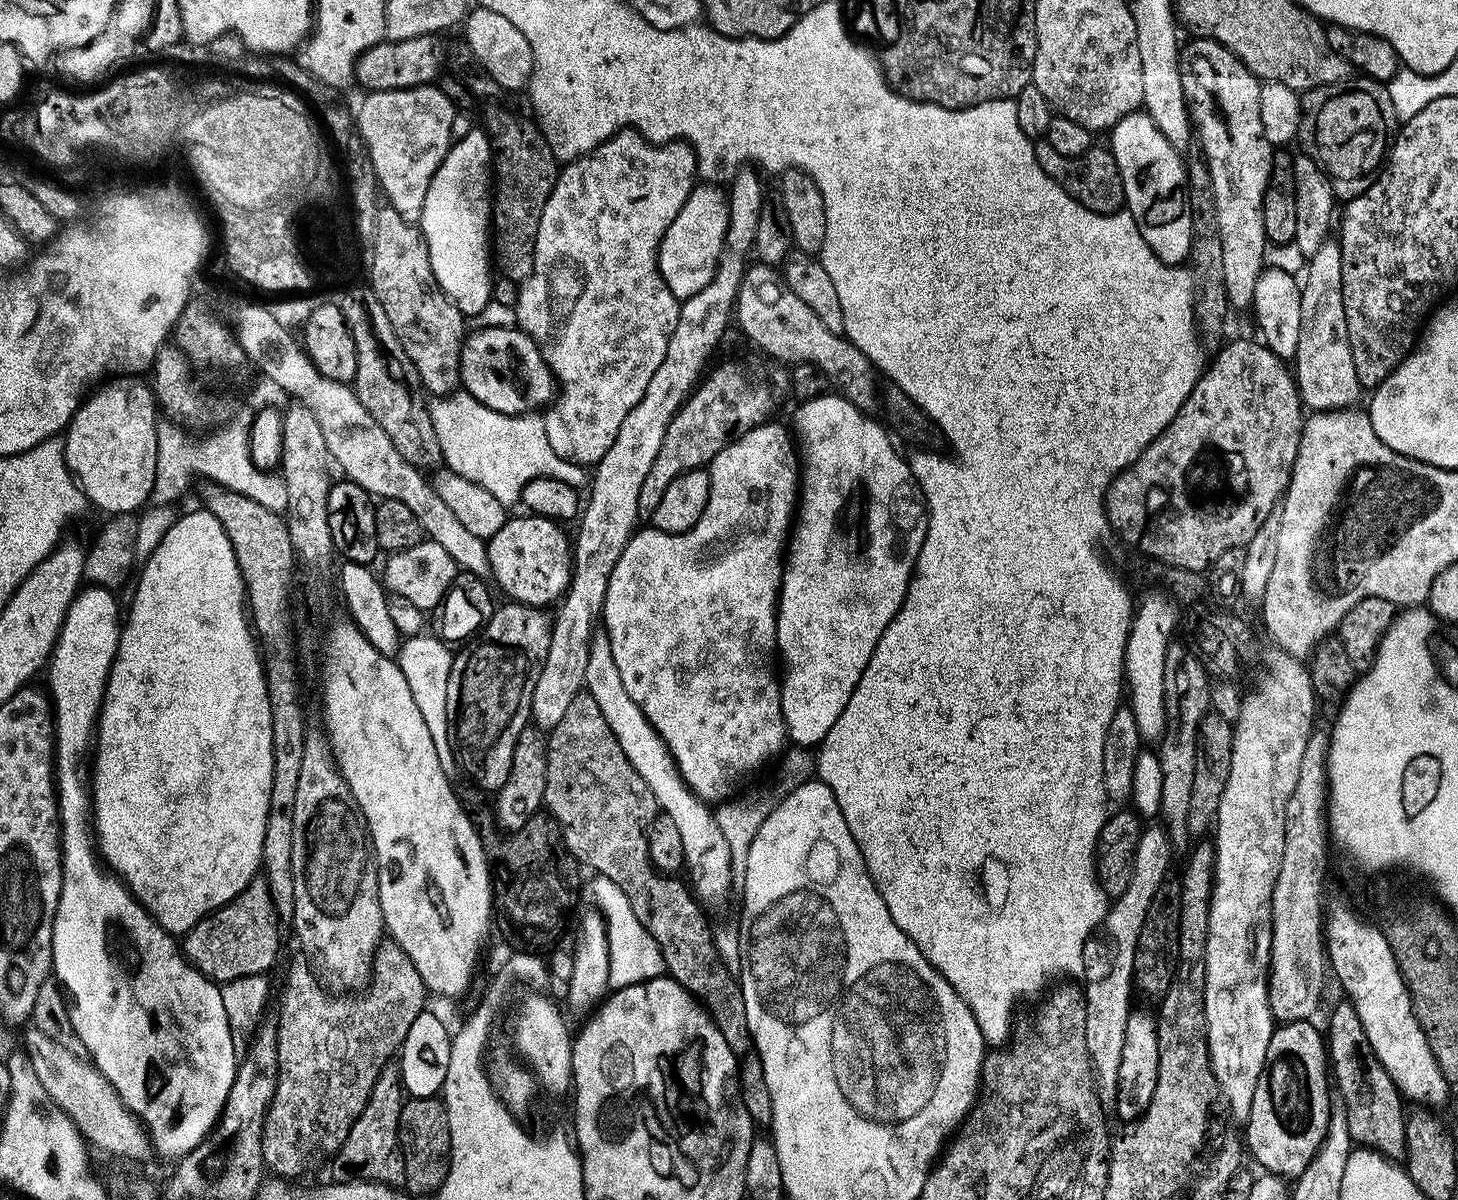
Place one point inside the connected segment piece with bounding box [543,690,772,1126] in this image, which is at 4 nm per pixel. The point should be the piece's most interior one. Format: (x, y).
(604, 807)

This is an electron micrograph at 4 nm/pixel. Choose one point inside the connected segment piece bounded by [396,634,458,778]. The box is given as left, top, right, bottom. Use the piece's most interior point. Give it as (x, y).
(425, 662)

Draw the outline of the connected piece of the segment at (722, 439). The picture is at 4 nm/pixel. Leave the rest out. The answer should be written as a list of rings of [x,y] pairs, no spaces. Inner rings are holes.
[[[722,364],[714,368],[711,369],[712,374],[710,372],[700,382],[692,395],[684,401],[684,405],[677,410],[675,418],[666,430],[666,438],[662,438],[662,450],[658,450],[658,458],[654,458],[654,466],[650,466],[650,474],[646,474],[646,482],[642,482],[642,490],[638,490],[638,510],[641,517],[651,517],[652,512],[658,510],[658,502],[662,502],[662,494],[666,494],[666,486],[670,486],[674,478],[711,464],[727,444],[742,438],[759,424],[769,423],[771,416],[768,415],[776,408],[776,396],[772,393],[771,386],[763,384],[760,380],[751,380],[740,364]]]

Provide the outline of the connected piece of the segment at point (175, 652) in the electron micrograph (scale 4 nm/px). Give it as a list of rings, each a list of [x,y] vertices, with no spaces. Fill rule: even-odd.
[[[207,510],[199,511],[188,512],[185,516],[183,513],[139,569],[140,581],[134,584],[133,602],[126,608],[108,685],[104,687],[104,702],[100,705],[100,719],[94,733],[94,755],[90,760],[90,824],[94,829],[98,856],[124,882],[137,902],[173,934],[190,931],[199,920],[211,916],[223,904],[229,904],[261,871],[262,838],[266,838],[270,782],[274,774],[268,684],[264,680],[262,657],[246,611],[244,577],[234,558],[230,538],[226,538],[226,530],[222,530],[222,522]]]

